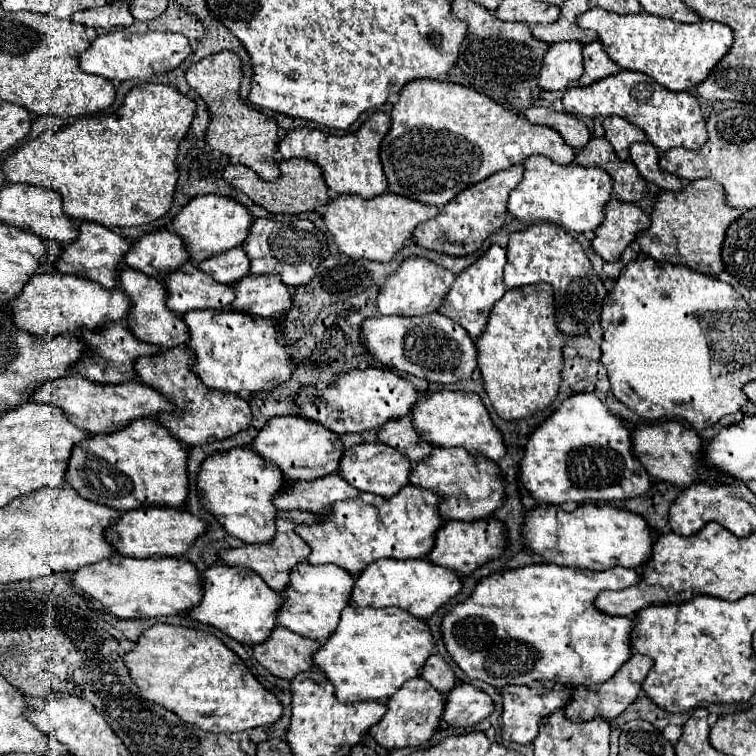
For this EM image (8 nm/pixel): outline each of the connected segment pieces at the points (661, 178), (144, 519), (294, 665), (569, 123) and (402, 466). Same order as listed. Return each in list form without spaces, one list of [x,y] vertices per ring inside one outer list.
[[[635,142],[635,144],[631,144],[629,152],[631,152],[631,160],[635,162],[639,174],[645,180],[657,184],[663,190],[669,188],[669,190],[677,192],[677,190],[683,188],[683,180],[679,180],[677,176],[673,176],[669,172],[661,172],[661,168],[659,168],[659,154],[657,154],[657,148],[653,144],[649,144],[649,142],[639,142],[637,144]]]
[[[141,506],[137,510],[121,512],[119,518],[113,520],[109,530],[105,532],[107,542],[123,556],[131,558],[151,558],[151,556],[183,556],[197,536],[205,532],[207,524],[189,514],[187,510],[177,508],[157,508],[157,506]]]
[[[277,626],[269,638],[261,644],[255,644],[251,648],[253,658],[267,668],[273,676],[291,680],[299,672],[309,670],[311,654],[321,646],[321,642],[309,640],[305,636],[299,636],[295,632],[289,632],[283,626]]]
[[[531,106],[525,110],[525,118],[533,124],[543,124],[543,126],[557,130],[563,136],[563,140],[575,150],[585,146],[591,138],[591,132],[585,126],[585,122],[573,114],[567,114],[567,112],[555,112],[549,108]]]
[[[355,444],[353,448],[347,448],[343,452],[343,458],[339,462],[337,474],[347,480],[351,486],[355,486],[361,492],[373,492],[377,496],[393,496],[397,494],[403,486],[409,484],[409,472],[411,472],[411,462],[399,454],[395,448],[385,446],[385,444]]]

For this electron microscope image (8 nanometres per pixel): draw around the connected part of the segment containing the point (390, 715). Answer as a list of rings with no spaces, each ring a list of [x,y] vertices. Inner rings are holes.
[[[413,678],[413,680],[405,682],[405,686],[401,686],[401,690],[397,690],[397,694],[393,694],[393,698],[389,698],[387,714],[379,720],[379,724],[371,726],[369,734],[377,740],[379,746],[383,746],[387,750],[421,746],[439,728],[439,718],[443,714],[443,704],[445,704],[443,694],[439,694],[423,678]]]

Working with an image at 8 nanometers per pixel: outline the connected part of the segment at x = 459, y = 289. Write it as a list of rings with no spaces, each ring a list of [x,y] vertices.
[[[493,244],[475,264],[471,264],[469,268],[465,268],[453,282],[451,290],[447,292],[439,312],[447,318],[451,318],[453,322],[461,324],[473,338],[477,338],[489,318],[489,312],[493,308],[493,304],[505,294],[505,284],[503,284],[503,266],[505,266],[507,258],[505,258],[505,248]]]

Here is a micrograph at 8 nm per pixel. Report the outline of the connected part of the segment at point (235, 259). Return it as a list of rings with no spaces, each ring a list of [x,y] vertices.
[[[233,248],[221,254],[213,254],[213,258],[203,260],[199,268],[209,276],[213,276],[215,282],[233,284],[241,276],[249,274],[249,258],[243,252],[243,248]]]

